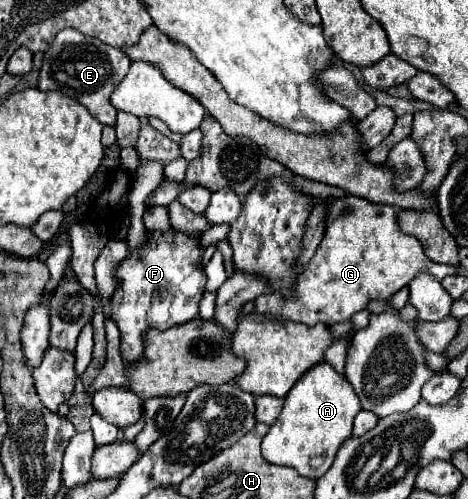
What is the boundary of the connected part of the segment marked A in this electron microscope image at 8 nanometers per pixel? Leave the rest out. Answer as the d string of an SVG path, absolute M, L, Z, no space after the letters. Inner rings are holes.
M319 363L307 371L285 397L281 415L263 437L261 453L269 463L289 465L303 477L319 479L331 467L341 443L349 439L353 419L359 411L361 403L351 383L341 377L329 363Z

